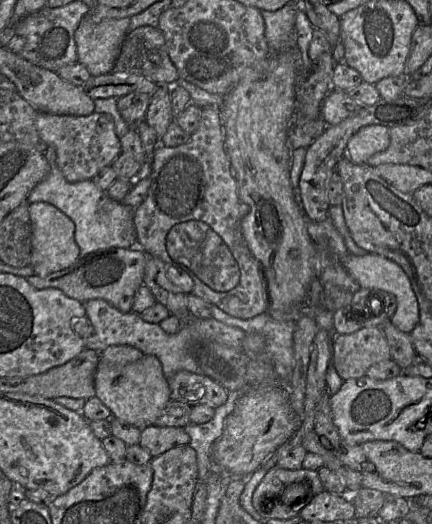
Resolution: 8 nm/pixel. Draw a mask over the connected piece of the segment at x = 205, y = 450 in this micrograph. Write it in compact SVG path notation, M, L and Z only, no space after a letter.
M228 392L226 403L214 409L211 420L202 424L188 424L184 427L185 432L190 436L189 446L196 452L198 481L200 482L206 482L211 472L212 447L221 437L225 419L233 411L240 396L238 393Z

